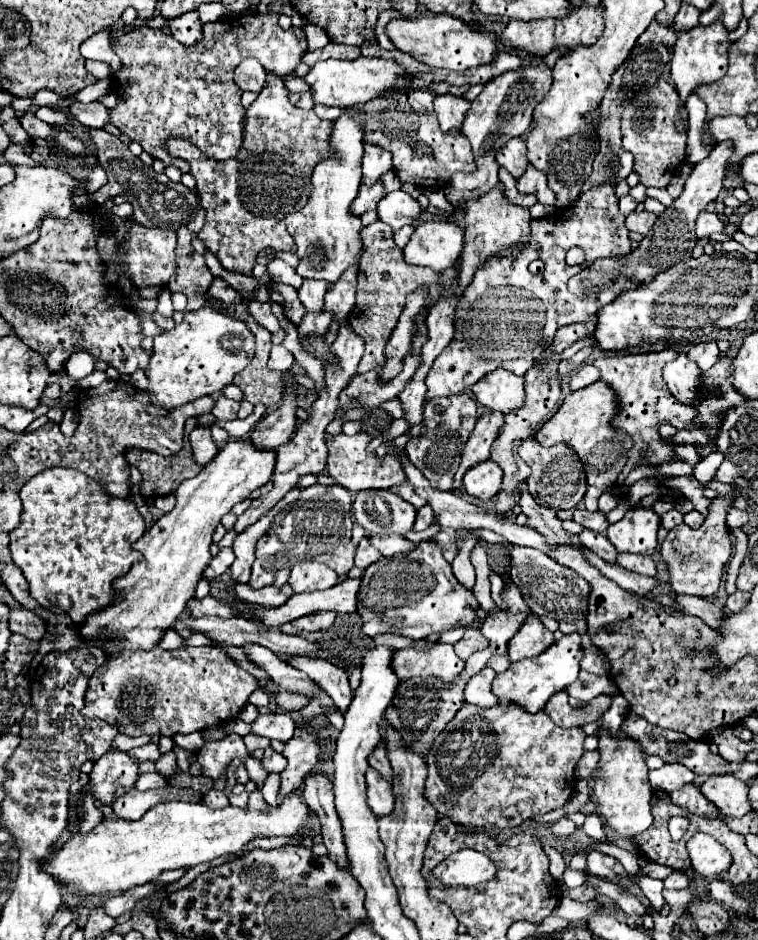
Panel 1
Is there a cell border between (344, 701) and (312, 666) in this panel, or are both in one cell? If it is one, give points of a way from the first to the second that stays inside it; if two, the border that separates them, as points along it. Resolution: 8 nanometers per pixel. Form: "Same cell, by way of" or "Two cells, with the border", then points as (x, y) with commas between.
Same cell, by way of (343, 701)

